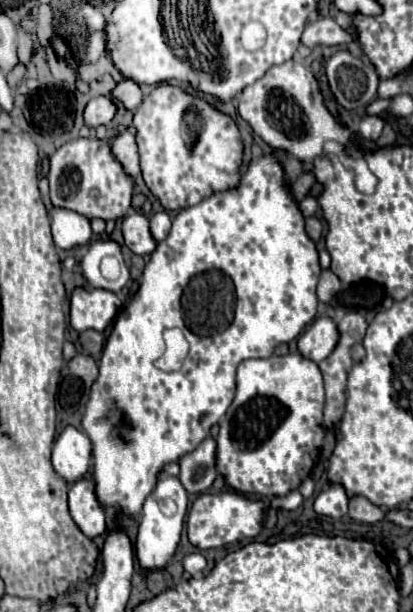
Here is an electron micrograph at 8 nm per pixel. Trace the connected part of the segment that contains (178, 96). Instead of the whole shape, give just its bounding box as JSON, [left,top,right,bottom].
[133,86,243,210]

